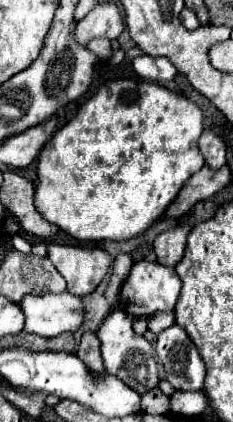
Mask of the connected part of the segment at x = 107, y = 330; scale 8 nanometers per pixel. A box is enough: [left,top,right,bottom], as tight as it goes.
[96,309,160,395]

